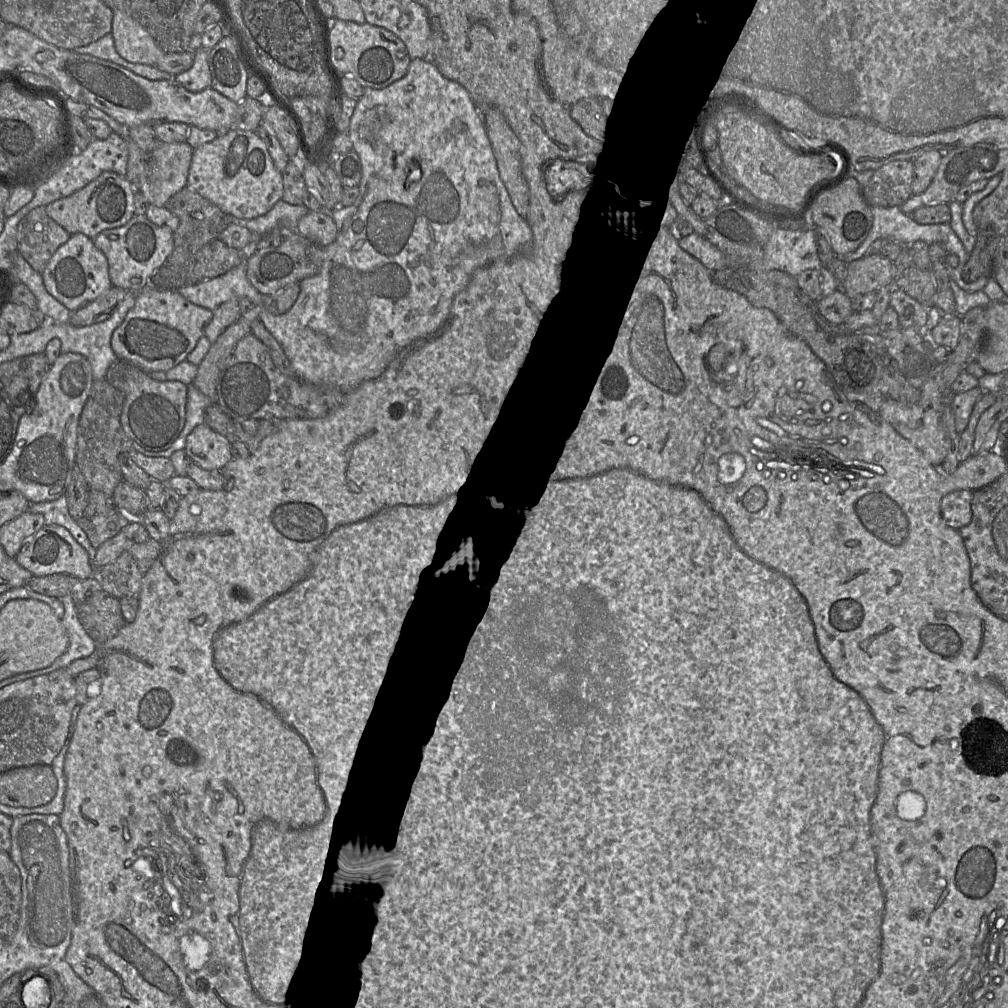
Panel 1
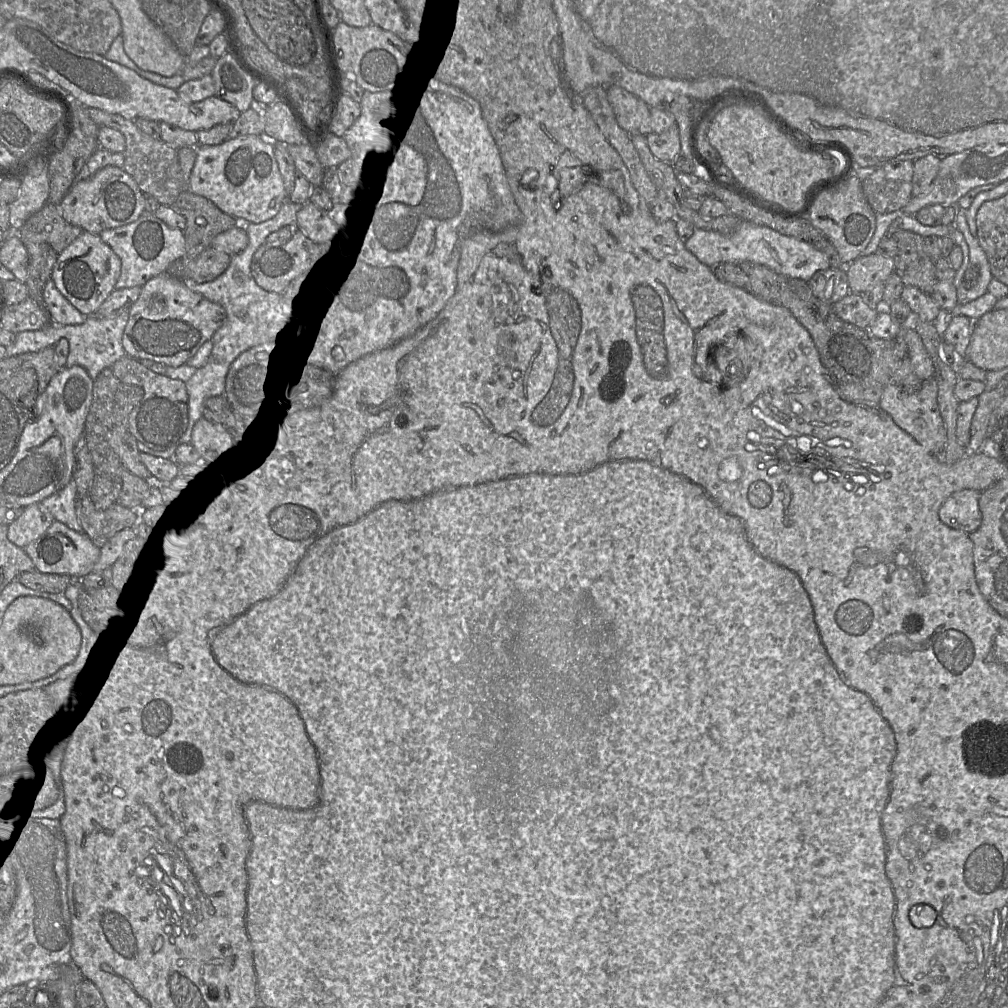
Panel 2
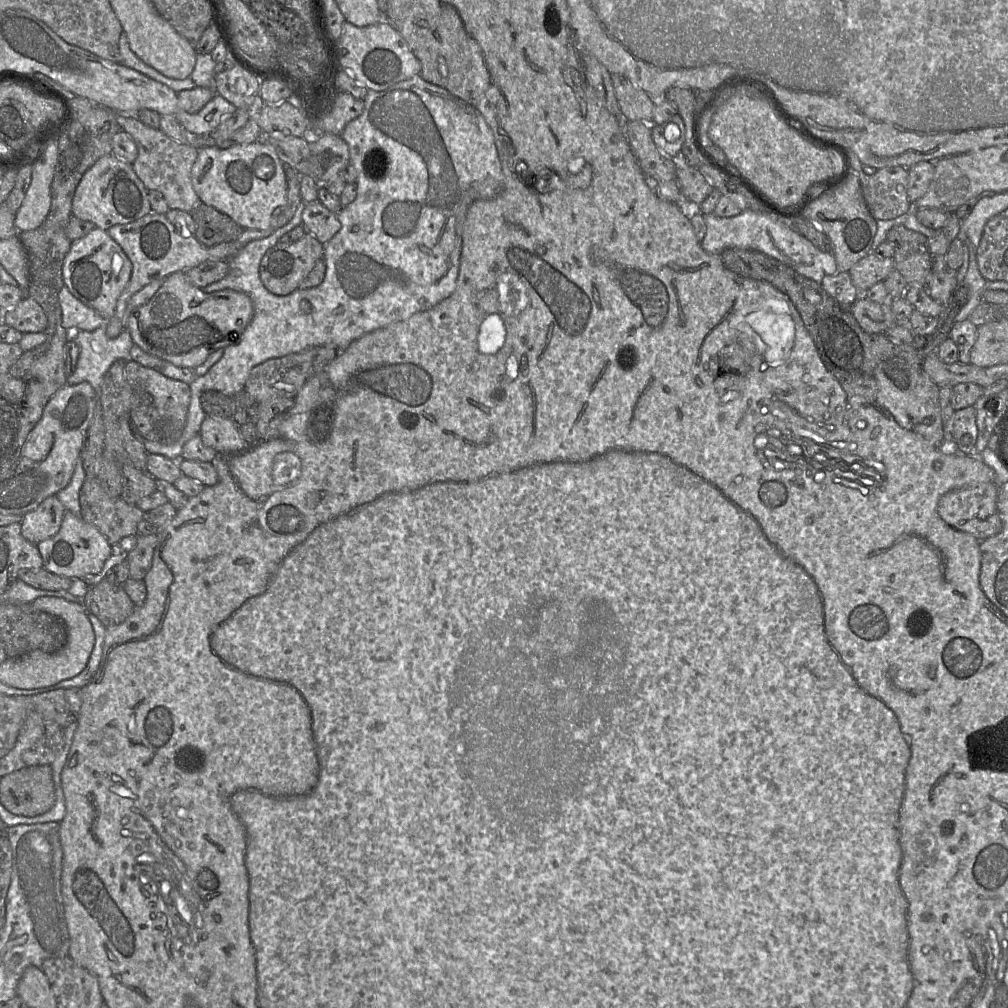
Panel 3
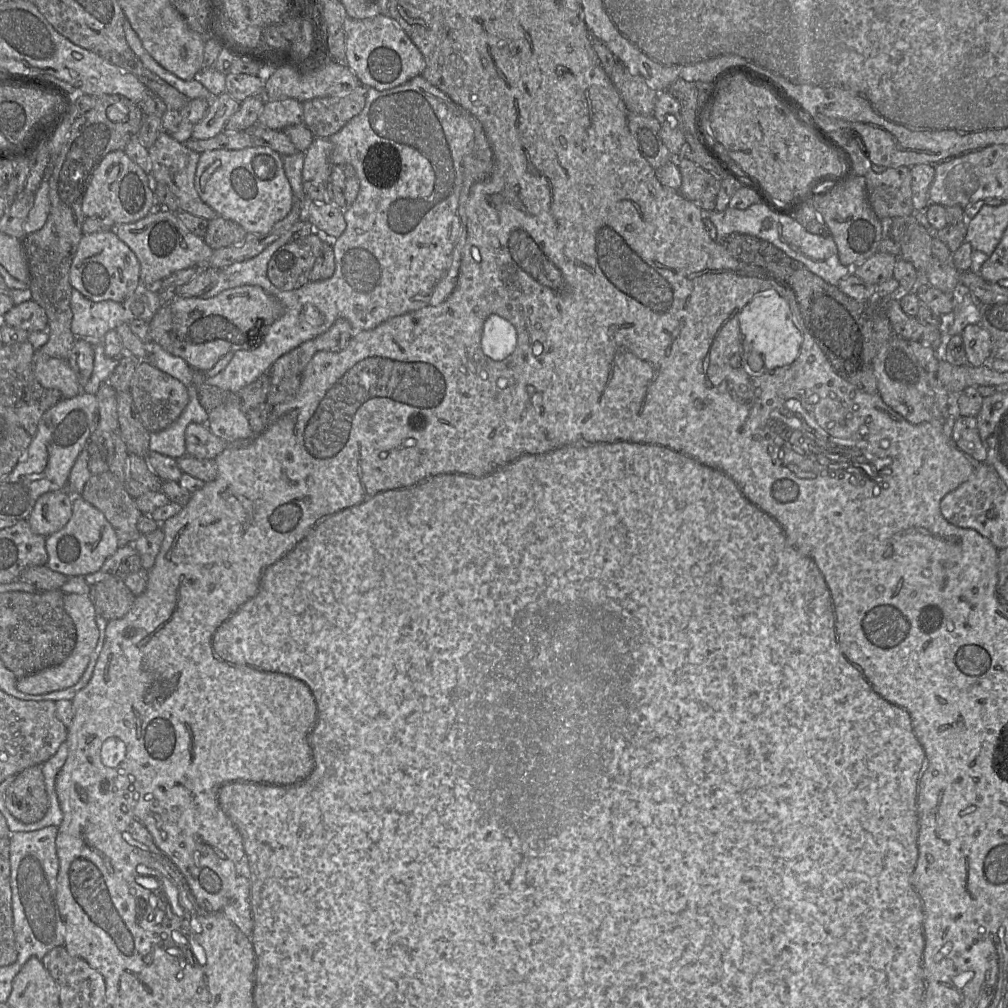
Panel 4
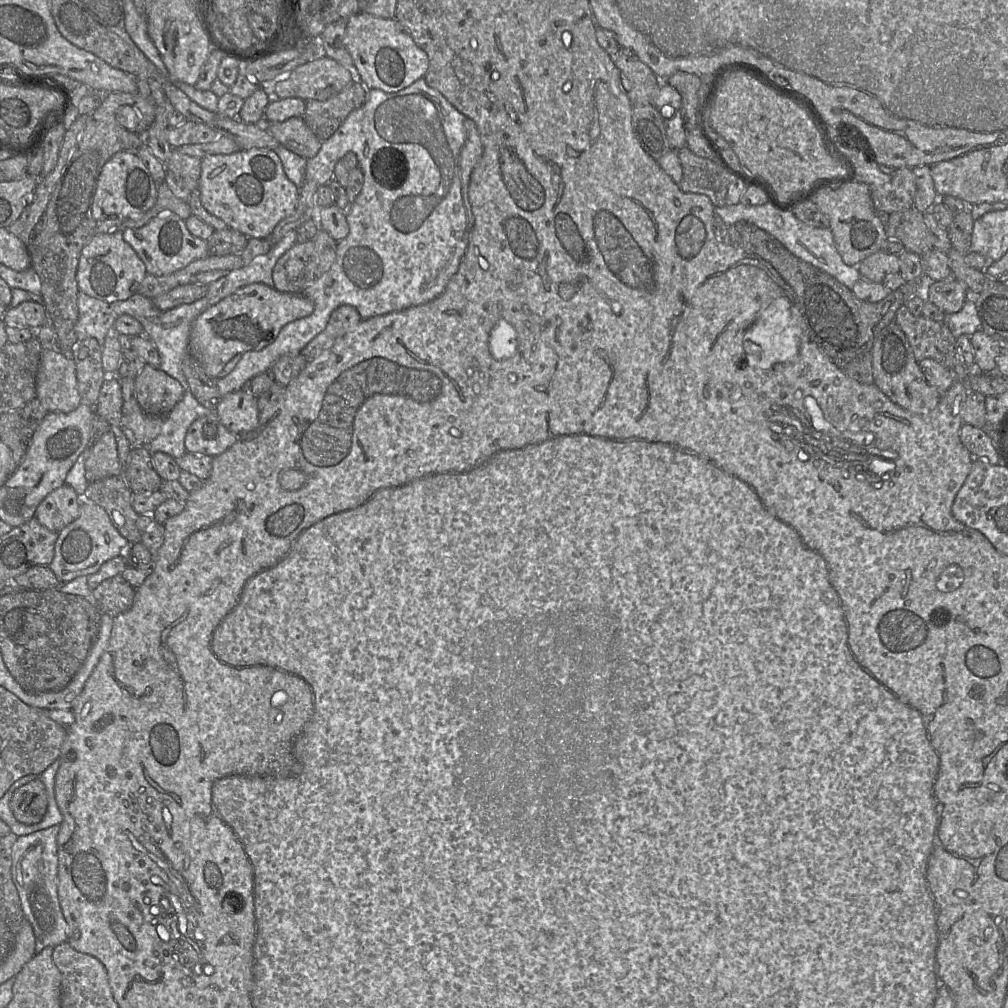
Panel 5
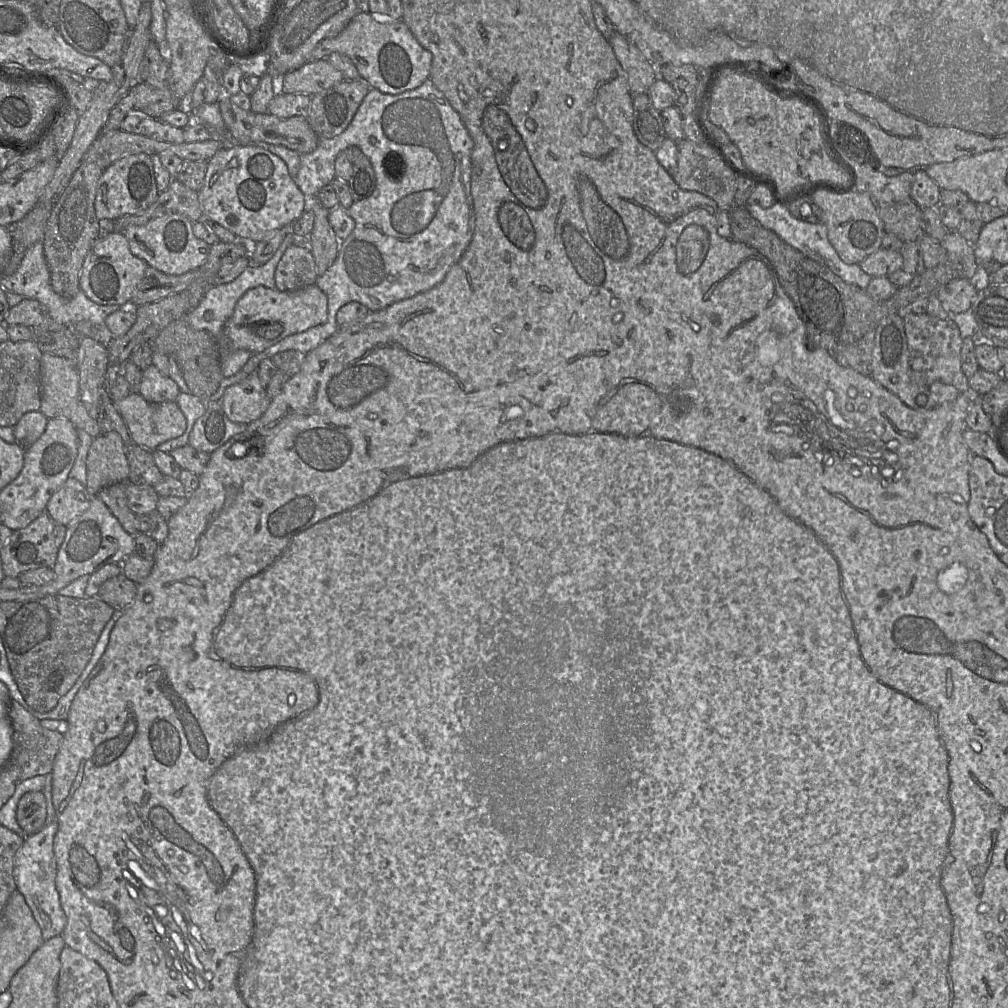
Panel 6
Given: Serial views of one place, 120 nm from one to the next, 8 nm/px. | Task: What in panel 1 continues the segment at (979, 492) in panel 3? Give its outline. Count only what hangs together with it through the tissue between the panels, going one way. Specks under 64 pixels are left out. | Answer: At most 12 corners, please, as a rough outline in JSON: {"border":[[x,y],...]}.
{"border":[[960,489],[941,499],[941,516],[958,530],[972,517],[972,493]]}

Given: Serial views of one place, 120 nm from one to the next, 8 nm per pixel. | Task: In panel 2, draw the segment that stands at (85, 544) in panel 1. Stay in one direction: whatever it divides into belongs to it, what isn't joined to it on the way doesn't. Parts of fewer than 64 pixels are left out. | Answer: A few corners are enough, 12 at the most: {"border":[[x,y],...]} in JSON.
{"border":[[72,479],[44,499],[56,521],[83,533],[76,515],[77,486]]}

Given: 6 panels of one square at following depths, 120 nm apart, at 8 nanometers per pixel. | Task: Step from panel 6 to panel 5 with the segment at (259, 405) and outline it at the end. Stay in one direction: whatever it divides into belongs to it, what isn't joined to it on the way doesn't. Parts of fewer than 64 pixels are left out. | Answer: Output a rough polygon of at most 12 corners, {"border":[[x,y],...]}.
{"border":[[242,389],[214,411],[236,435],[258,425],[257,398]]}

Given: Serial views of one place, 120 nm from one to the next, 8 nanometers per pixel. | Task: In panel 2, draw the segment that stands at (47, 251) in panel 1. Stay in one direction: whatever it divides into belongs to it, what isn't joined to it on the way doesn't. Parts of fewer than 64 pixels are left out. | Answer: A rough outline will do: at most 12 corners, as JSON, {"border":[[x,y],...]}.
{"border":[[47,202],[24,222],[19,238],[59,254],[82,232]]}

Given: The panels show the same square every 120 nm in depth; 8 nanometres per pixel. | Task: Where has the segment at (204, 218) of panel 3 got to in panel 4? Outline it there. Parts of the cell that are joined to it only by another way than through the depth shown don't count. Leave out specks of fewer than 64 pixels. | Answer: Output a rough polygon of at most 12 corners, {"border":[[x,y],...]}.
{"border":[[217,216],[203,240],[213,250],[242,243],[247,232]]}

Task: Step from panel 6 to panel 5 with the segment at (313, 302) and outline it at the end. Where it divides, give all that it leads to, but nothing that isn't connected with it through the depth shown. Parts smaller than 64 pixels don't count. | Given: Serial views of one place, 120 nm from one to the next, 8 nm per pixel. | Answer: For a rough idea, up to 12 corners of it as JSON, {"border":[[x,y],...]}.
{"border":[[263,283],[193,322],[189,352],[218,379],[237,354],[271,344],[313,302]]}

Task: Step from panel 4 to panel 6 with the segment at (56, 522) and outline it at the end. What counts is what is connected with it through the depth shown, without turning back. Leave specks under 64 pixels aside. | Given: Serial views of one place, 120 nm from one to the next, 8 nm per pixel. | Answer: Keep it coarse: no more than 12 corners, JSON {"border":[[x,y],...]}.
{"border":[[72,477],[45,512],[68,526],[90,506],[86,486]]}

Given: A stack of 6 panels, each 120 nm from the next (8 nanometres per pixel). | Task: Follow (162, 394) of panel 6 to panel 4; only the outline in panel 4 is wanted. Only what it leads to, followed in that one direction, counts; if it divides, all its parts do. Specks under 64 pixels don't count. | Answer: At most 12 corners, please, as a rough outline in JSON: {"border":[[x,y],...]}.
{"border":[[150,361],[130,393],[150,433],[168,428],[189,403],[188,388]]}

